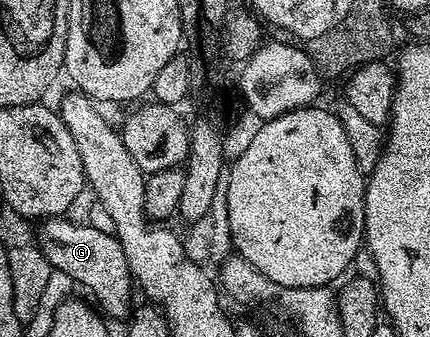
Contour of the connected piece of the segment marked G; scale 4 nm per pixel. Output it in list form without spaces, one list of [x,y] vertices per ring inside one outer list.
[[[57,217],[45,219],[39,224],[38,246],[41,253],[46,261],[50,261],[53,272],[60,274],[61,271],[66,278],[77,279],[97,299],[95,302],[99,310],[109,320],[127,320],[134,310],[134,280],[122,245],[111,230],[94,228],[87,221],[71,223],[70,220],[68,217]]]

